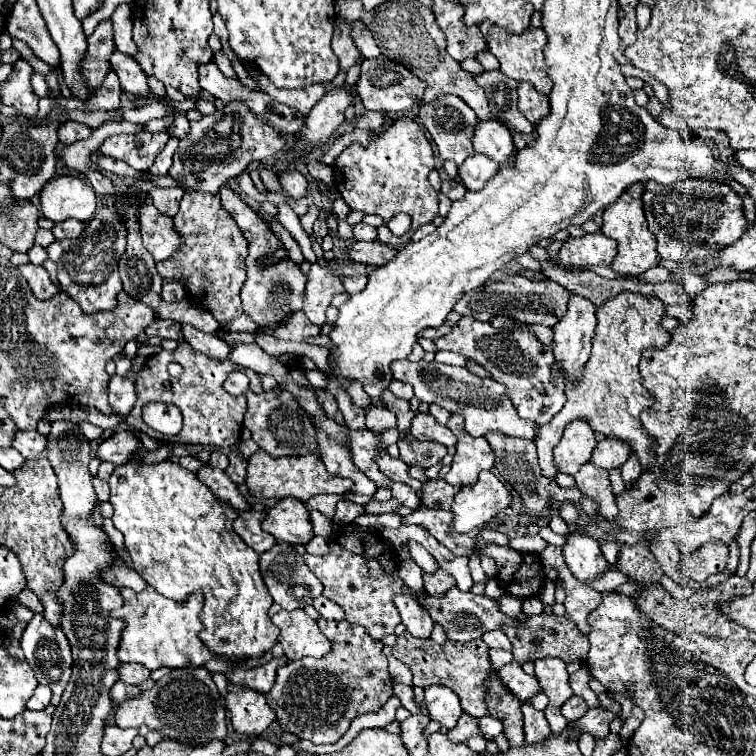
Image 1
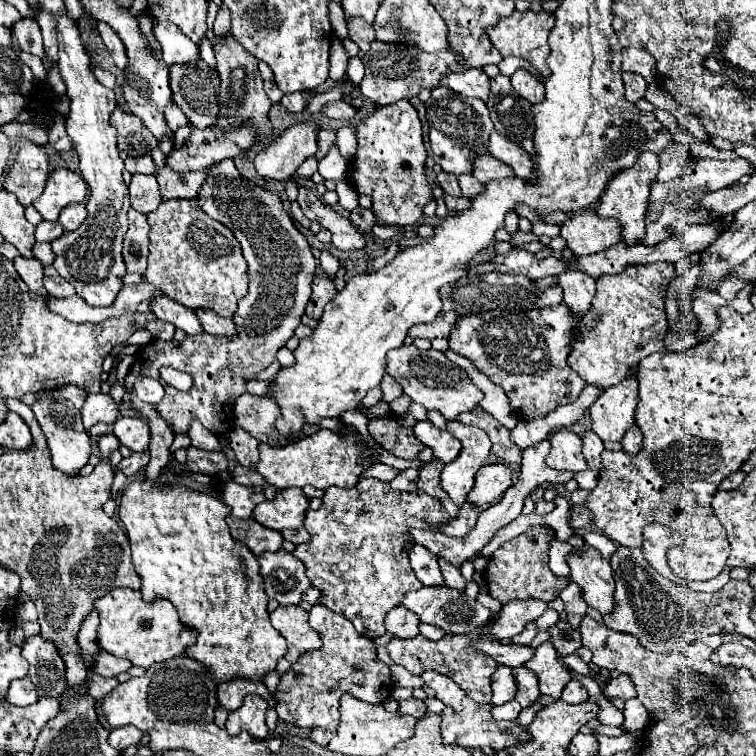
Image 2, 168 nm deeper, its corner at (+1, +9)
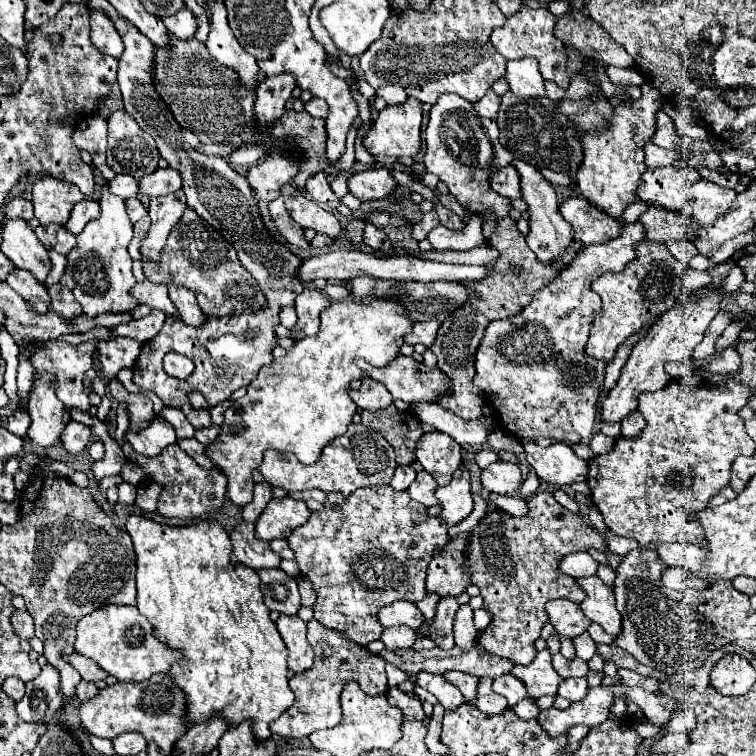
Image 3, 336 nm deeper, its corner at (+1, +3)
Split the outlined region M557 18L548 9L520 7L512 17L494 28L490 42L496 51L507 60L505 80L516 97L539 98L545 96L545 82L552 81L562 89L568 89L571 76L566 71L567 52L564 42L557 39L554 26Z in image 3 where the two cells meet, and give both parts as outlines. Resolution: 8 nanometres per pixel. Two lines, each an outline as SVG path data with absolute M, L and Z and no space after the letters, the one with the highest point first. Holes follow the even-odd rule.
M520 7L512 17L506 18L506 22L498 28L494 28L490 42L504 60L516 60L530 57L538 61L540 74L545 81L552 81L562 89L568 89L571 84L571 76L566 71L567 52L564 42L557 39L554 26L557 18L548 9L533 9L532 7Z
M525 57L507 61L505 80L516 97L539 98L545 96L545 80L540 74L537 60Z

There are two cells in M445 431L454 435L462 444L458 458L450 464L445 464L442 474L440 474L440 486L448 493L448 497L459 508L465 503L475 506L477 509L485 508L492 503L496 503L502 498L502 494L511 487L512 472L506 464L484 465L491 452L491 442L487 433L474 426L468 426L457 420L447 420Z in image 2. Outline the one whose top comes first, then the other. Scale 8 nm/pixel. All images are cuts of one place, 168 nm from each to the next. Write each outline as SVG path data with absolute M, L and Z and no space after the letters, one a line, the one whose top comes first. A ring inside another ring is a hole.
M447 420L445 431L454 435L462 444L458 458L445 464L440 474L440 486L459 508L467 503L472 490L475 475L491 452L491 442L487 433L474 426L468 426L457 420Z
M489 464L480 467L476 472L472 490L468 493L467 503L477 509L496 503L513 485L511 477L512 472L506 464Z

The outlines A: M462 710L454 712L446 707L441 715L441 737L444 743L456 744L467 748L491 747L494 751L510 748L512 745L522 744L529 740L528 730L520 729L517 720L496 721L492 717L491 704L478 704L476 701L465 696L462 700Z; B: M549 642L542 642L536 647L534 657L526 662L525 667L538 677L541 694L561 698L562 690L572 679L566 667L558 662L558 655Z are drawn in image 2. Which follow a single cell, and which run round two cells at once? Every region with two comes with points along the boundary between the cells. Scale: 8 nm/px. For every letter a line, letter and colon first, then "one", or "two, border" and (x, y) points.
A: one
B: one

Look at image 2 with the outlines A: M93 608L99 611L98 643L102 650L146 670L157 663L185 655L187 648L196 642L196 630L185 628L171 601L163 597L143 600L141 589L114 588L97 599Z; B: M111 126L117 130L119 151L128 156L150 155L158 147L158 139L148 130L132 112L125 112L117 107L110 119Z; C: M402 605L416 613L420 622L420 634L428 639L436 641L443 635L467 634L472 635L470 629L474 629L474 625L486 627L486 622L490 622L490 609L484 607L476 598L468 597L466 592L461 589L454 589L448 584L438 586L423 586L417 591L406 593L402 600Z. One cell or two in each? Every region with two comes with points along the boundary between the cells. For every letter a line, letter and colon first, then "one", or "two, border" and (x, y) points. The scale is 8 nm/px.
A: one
B: one
C: two, border (421, 622), (439, 626), (446, 633)

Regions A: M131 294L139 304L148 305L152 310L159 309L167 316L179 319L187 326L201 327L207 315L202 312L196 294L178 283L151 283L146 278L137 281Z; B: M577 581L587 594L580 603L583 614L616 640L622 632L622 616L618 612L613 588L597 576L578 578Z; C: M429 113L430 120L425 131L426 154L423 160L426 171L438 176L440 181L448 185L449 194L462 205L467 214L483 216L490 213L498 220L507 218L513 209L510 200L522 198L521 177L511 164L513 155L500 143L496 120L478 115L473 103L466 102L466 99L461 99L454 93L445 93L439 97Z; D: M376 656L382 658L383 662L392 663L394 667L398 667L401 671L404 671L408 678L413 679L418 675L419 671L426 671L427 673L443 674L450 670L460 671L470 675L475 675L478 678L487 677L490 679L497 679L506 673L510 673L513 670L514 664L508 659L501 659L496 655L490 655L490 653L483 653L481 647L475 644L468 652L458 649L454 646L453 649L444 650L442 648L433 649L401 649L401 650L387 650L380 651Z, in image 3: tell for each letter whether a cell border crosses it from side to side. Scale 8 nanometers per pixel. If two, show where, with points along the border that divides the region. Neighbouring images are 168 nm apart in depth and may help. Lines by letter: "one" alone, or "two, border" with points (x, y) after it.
A: two, border (167, 284), (166, 288), (169, 299), (180, 317)
B: one
C: two, border (511, 164), (498, 169), (489, 179), (489, 185), (494, 190), (511, 199)
D: one

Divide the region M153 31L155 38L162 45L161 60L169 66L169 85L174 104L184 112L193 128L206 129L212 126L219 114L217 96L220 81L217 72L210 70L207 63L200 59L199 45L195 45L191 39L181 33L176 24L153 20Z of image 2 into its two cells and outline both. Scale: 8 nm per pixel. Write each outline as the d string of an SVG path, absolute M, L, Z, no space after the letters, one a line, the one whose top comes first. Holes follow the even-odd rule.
M153 20L153 34L160 42L161 60L167 66L177 64L197 64L200 59L199 45L195 45L191 39L181 33L176 24L171 22L158 22Z
M203 59L197 64L177 64L169 66L169 85L172 90L172 99L176 106L184 112L193 128L206 129L214 124L219 114L217 96L220 81L217 72L213 72Z

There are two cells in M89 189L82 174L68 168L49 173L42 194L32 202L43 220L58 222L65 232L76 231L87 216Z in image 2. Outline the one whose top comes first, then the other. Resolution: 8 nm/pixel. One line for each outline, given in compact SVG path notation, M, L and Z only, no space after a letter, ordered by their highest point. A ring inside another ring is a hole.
M56 168L49 173L42 194L32 202L43 220L58 222L60 212L67 205L87 204L89 189L82 174L68 168Z
M87 204L67 205L60 212L58 223L62 225L65 232L76 231L87 216Z

